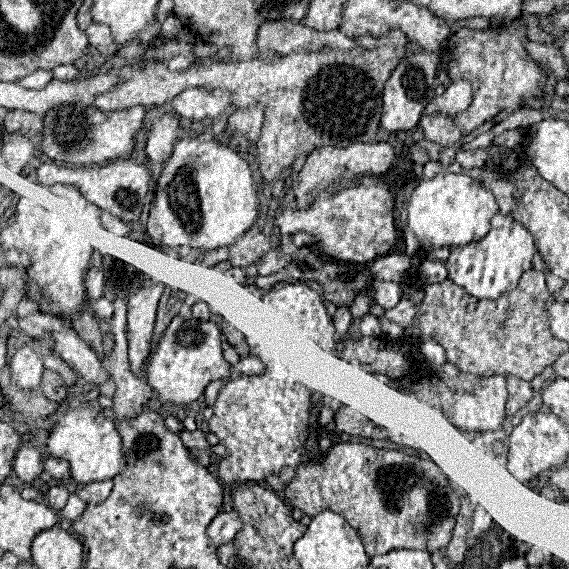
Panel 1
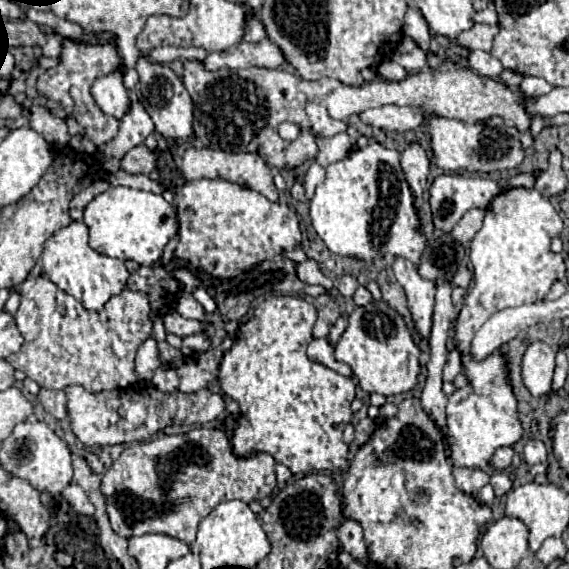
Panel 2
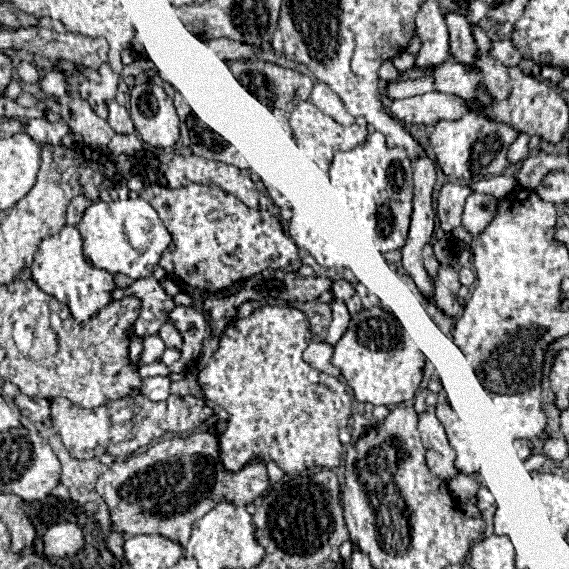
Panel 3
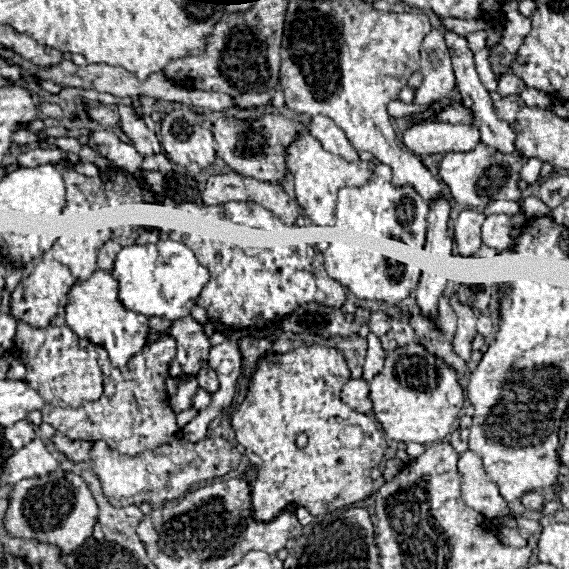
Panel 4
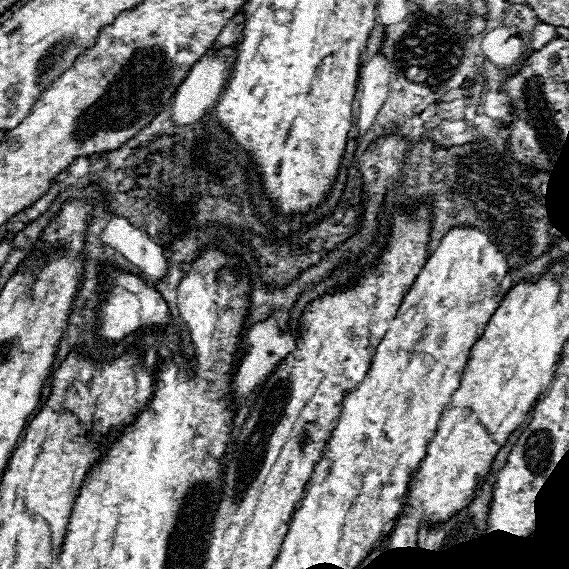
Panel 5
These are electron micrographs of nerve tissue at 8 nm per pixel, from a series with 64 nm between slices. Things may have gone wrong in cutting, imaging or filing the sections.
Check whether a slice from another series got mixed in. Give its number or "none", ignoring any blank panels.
5

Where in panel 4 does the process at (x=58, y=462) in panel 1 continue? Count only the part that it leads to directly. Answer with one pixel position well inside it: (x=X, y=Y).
(x=532, y=502)

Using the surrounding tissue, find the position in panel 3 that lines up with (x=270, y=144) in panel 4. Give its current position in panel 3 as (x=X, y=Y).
(x=269, y=100)

